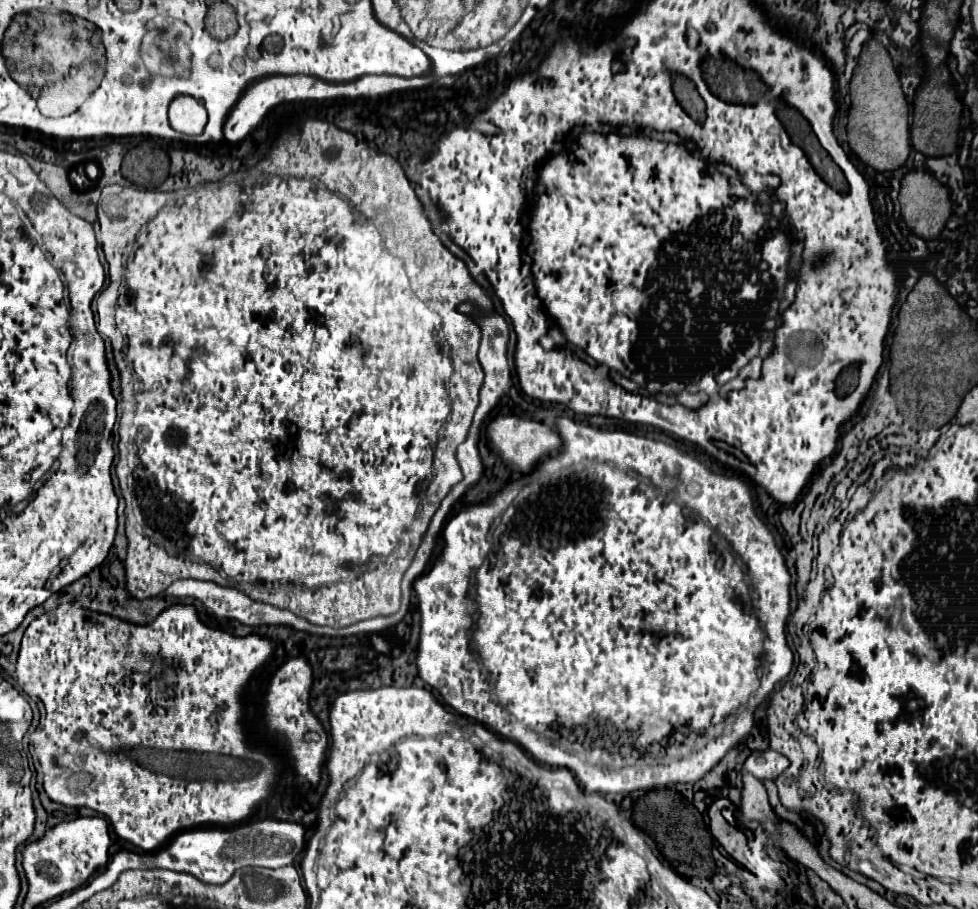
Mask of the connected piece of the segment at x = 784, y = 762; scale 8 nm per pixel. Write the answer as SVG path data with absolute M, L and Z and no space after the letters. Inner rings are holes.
M768 749L768 751L752 753L746 759L744 769L760 781L768 781L768 779L776 779L778 775L782 775L788 769L788 765L790 765L790 761L784 755Z

